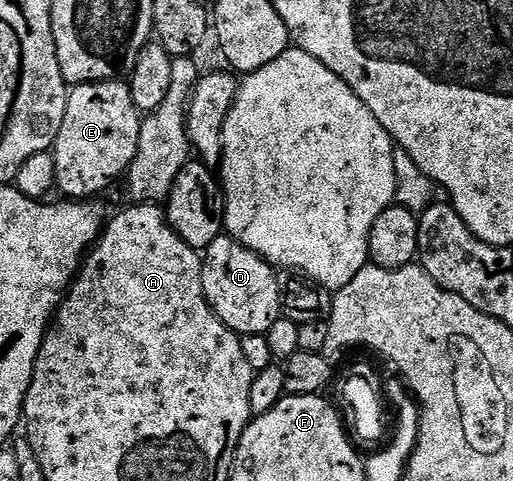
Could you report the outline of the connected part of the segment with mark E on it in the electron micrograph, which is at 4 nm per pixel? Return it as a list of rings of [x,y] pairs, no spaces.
[[[112,80],[110,82],[83,82],[80,86],[71,86],[67,95],[67,107],[65,108],[65,120],[61,120],[61,132],[57,132],[57,140],[53,147],[53,155],[56,162],[55,185],[71,200],[95,200],[102,190],[107,190],[115,181],[122,179],[128,173],[133,160],[139,156],[139,137],[141,136],[141,111],[135,103],[135,95],[126,81]]]

